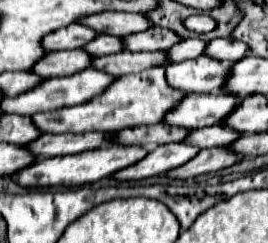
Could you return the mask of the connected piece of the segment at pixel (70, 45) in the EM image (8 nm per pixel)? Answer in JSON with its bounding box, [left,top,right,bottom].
[43,24,97,50]

